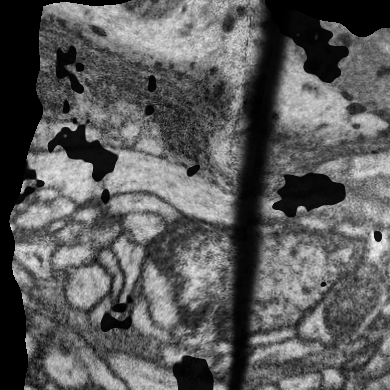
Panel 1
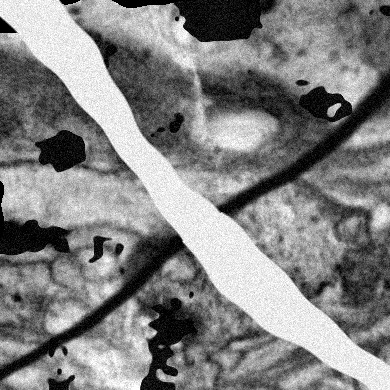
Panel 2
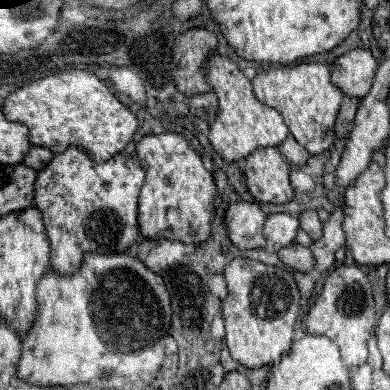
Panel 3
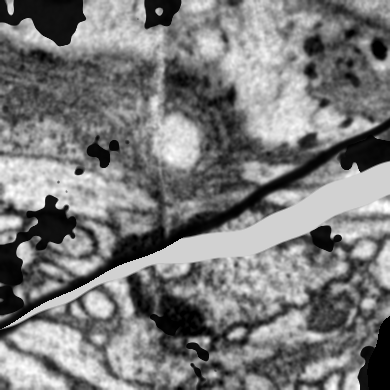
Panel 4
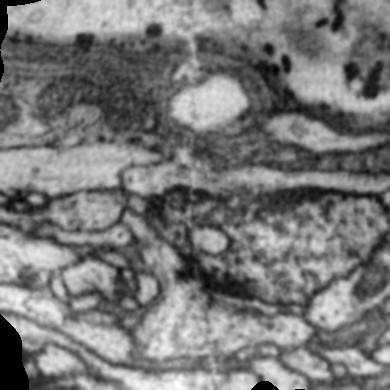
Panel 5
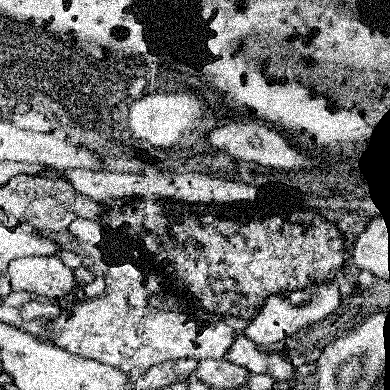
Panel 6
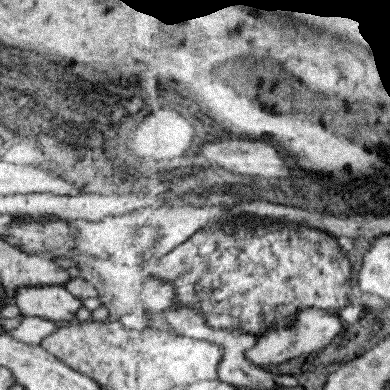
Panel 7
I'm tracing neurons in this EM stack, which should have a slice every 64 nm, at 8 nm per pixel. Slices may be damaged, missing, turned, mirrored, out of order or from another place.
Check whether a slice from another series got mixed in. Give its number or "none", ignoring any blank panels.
3

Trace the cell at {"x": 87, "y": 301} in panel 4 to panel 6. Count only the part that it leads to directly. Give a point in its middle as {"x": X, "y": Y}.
{"x": 93, "y": 289}

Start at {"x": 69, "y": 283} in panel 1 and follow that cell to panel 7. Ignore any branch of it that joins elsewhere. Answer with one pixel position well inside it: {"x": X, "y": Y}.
{"x": 58, "y": 303}

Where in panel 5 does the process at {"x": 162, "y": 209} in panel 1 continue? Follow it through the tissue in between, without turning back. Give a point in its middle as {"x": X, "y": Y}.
{"x": 142, "y": 231}

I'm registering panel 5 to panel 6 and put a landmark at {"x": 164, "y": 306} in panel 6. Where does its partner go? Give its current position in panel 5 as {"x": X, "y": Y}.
{"x": 224, "y": 301}

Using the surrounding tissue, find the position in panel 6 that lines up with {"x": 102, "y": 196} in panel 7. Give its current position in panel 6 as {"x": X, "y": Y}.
{"x": 101, "y": 171}

